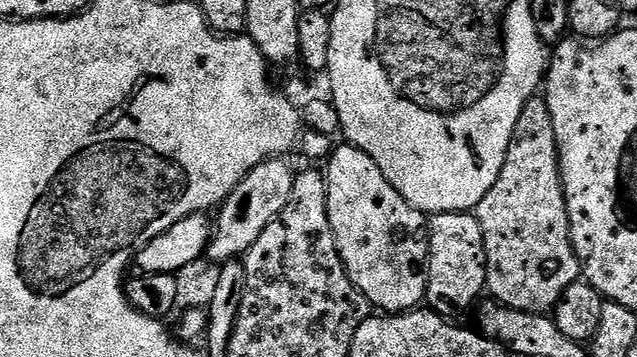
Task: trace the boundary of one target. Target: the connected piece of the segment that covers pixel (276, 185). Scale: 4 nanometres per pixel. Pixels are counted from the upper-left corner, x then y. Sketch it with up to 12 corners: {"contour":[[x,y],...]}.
{"contour":[[264,160],[215,216],[208,259],[244,257],[291,198],[295,168]]}

